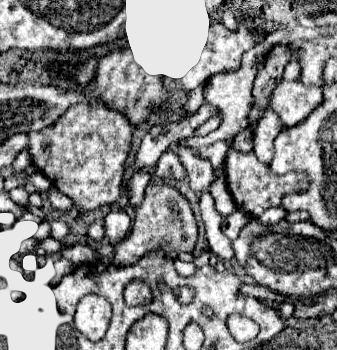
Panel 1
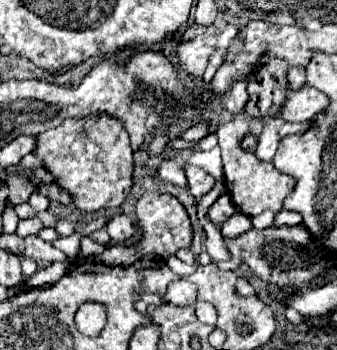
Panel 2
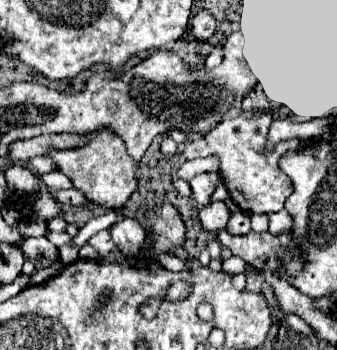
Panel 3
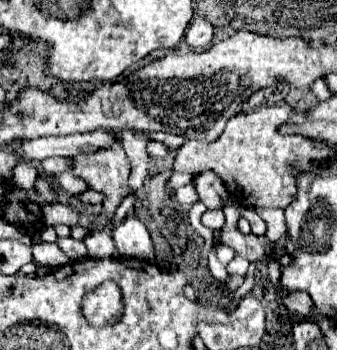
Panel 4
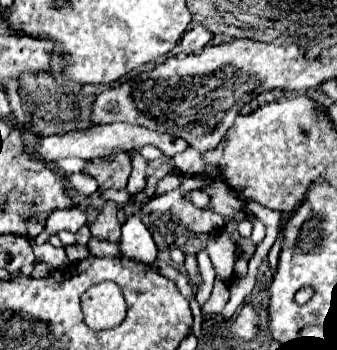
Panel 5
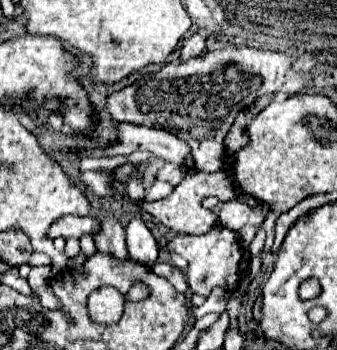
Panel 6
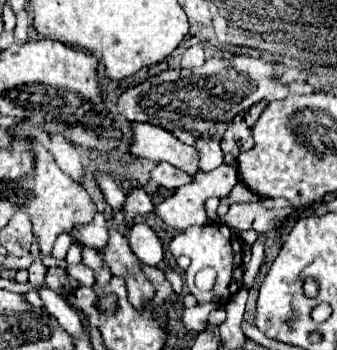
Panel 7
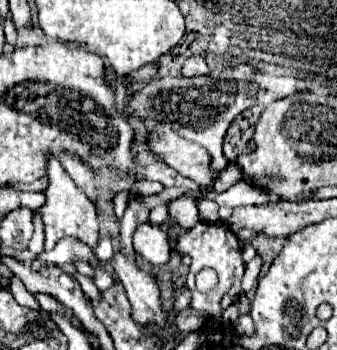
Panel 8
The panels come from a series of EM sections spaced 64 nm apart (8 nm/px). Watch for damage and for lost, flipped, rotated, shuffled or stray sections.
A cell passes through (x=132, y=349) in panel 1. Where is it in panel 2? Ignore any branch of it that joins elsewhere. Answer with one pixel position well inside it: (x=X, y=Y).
(x=144, y=346)

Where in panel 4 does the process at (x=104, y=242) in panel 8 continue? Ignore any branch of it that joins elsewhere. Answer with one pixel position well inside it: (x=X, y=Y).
(x=53, y=214)

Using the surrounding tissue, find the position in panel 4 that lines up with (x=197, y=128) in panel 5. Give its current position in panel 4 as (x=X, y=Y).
(x=197, y=128)

